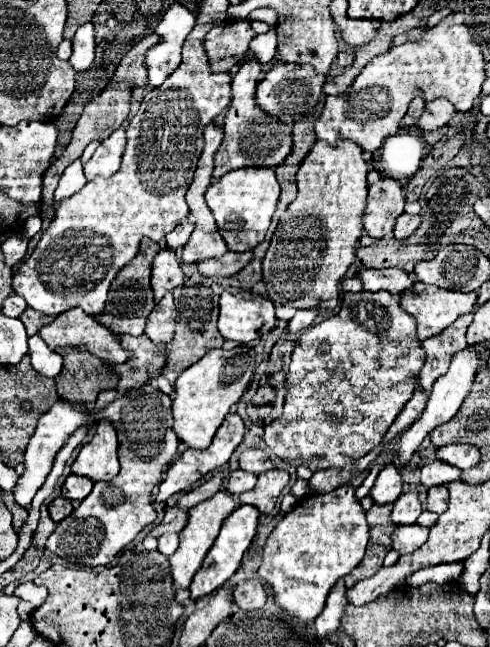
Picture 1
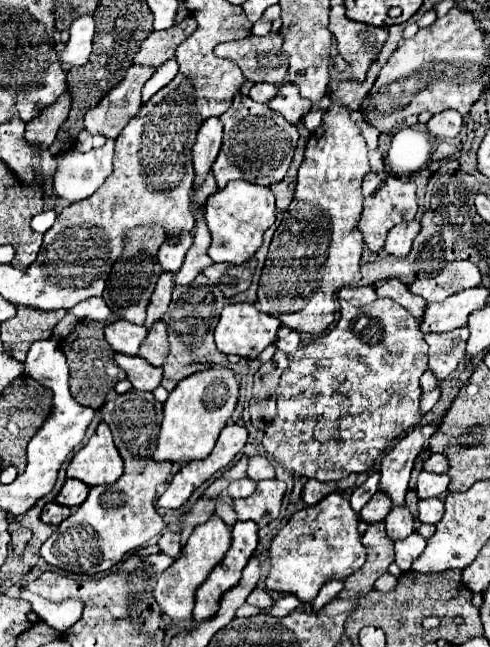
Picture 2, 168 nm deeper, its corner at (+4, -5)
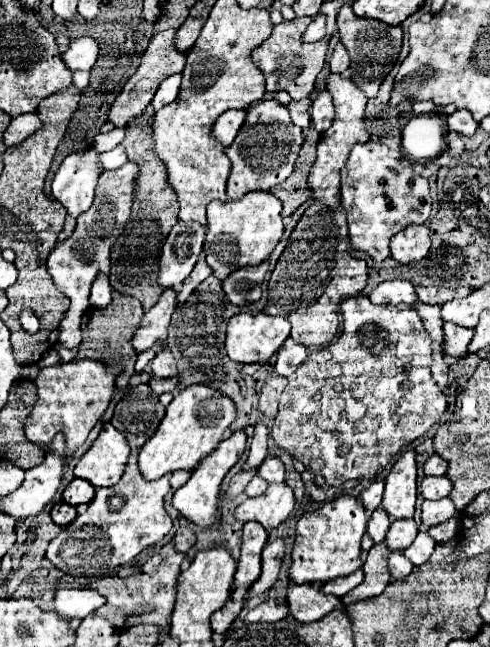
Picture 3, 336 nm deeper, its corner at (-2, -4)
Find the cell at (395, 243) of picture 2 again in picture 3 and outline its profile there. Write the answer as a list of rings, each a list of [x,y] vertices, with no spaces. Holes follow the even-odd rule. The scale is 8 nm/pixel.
[[[410,225],[402,229],[394,239],[390,241],[392,259],[396,259],[402,265],[420,261],[430,251],[430,231],[426,225]]]

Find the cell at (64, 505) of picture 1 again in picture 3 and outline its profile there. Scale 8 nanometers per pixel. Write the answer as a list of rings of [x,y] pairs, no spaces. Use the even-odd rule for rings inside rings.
[[[60,501],[60,503],[56,503],[56,505],[52,507],[52,521],[54,521],[56,525],[66,527],[68,523],[74,521],[74,517],[76,517],[76,507],[72,507],[72,505],[64,503],[64,501]]]

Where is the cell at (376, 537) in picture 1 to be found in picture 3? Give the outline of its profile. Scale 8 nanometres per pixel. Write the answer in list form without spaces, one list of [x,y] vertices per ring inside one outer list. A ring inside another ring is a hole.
[[[386,543],[374,545],[368,551],[366,561],[362,565],[364,581],[354,591],[344,595],[340,601],[344,605],[350,605],[350,603],[356,603],[356,601],[380,595],[384,591],[384,587],[390,583],[390,571],[388,571],[388,565],[386,565],[388,557],[390,557],[390,549],[386,547]]]

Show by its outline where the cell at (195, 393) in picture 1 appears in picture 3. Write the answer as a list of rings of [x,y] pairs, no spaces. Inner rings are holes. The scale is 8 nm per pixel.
[[[190,385],[174,395],[172,403],[166,407],[166,415],[156,429],[156,433],[144,443],[138,455],[138,467],[146,481],[156,481],[166,473],[174,473],[178,469],[194,471],[198,463],[208,457],[222,437],[222,433],[236,419],[236,409],[226,395],[202,385]]]

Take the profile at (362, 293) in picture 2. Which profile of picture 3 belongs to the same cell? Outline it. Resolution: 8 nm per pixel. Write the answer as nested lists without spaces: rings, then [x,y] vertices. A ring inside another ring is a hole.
[[[384,281],[370,293],[372,303],[406,303],[414,305],[418,301],[414,285],[408,281]]]

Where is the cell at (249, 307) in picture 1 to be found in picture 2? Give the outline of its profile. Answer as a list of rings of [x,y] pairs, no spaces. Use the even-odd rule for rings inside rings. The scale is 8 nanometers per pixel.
[[[248,302],[228,304],[228,306],[224,306],[224,310],[220,314],[220,320],[218,320],[218,326],[214,330],[216,346],[224,354],[256,358],[268,344],[272,344],[276,340],[278,326],[280,326],[280,320],[276,316],[270,316],[270,314],[264,314],[264,312],[256,310],[254,304],[248,304]]]

